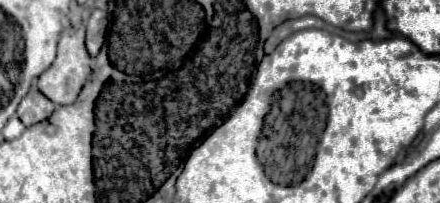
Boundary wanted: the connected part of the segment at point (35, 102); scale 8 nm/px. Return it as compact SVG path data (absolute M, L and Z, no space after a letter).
M32 88L18 106L18 118L24 126L32 126L36 122L46 120L54 112L56 104L50 102L38 88Z

